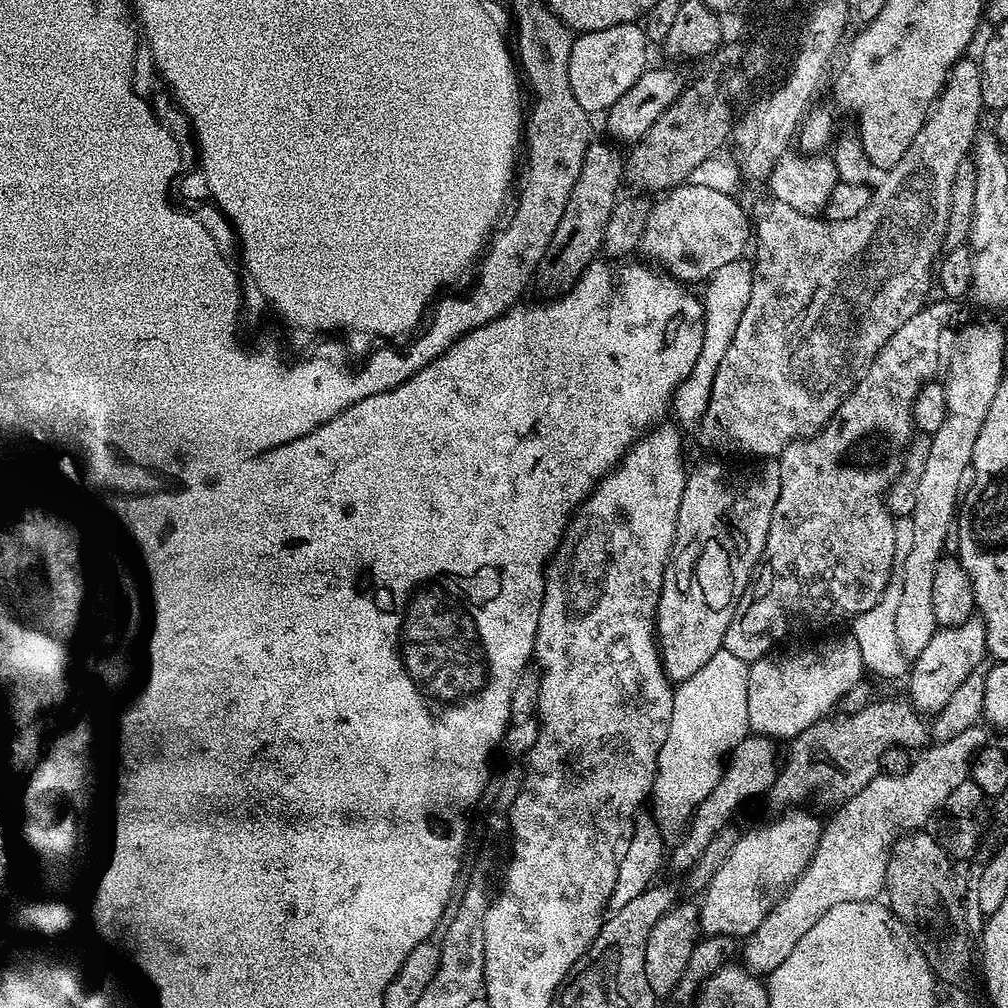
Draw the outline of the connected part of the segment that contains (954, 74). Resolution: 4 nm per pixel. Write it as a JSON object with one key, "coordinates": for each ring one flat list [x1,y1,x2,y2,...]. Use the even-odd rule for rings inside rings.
{"coordinates":[[962,58,954,67,952,67,943,90,941,90,939,96,936,98,936,103,933,104,932,108,928,111,928,119,924,121,922,130,918,130,914,142,910,142,906,154,902,154,900,161,898,161,893,168,887,169,888,184,884,184,883,187,878,185,874,188,874,191,871,193,873,194,872,201,870,201,869,204,857,214,857,216,848,216,845,220,824,220,825,218,817,218,815,216,807,216,806,214,799,213,798,210,794,210,793,207,788,206,785,202,780,202,773,198,766,198,766,200,762,201,761,204,757,206,756,216,754,212,754,252,756,248,756,258,754,257,754,263,752,265,753,290,750,293,750,302,747,303,746,310,742,313,741,322,739,322,738,328,734,333,734,340,730,344,730,348,727,350,726,356,723,358,721,365,718,366,717,374,714,376,713,389,710,390,709,405,706,406,704,417,702,417,698,425,698,432,700,432,701,438,704,439,706,443,724,444,729,440,734,447,741,448,744,452,750,452,756,456,768,456,764,458,779,458,786,450,786,446,790,446,795,440,803,440,815,436,817,432,824,429,829,418,831,418,831,416,838,410,840,403,852,393,852,387,856,385,858,377,863,373,864,369,871,364,872,360,879,351,882,350,886,342,890,342,890,338,894,338,894,334,901,329,906,322,909,322,914,314,918,314,920,309,925,307,926,301,929,299,929,293,934,287,934,269,937,267,938,257,942,252,942,245,945,243,948,235,948,216,952,212,952,187,954,186,954,178,958,174,958,166,966,159,969,153,971,153,972,141,975,139,978,131,978,125,976,125,976,123,980,120,980,112,983,113,985,111,985,106,982,102,982,86,980,85,980,66,975,59,968,59,969,58]]}

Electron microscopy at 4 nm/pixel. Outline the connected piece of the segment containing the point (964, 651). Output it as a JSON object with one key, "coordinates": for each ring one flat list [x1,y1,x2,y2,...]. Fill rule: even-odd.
{"coordinates":[[973,618,953,628,940,628,934,638,930,638,926,650,922,650,922,654,918,654,911,661,906,677,907,699,921,714,940,712,942,706,950,702,954,690,958,690,963,680,970,678,970,674,981,667,983,660,986,660,986,630,983,620]]}

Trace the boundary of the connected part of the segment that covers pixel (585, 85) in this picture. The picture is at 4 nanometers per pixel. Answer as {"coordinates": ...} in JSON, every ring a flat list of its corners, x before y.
{"coordinates":[[637,21,579,33,572,42,567,76,575,101,589,114,605,113,648,67,648,40]]}

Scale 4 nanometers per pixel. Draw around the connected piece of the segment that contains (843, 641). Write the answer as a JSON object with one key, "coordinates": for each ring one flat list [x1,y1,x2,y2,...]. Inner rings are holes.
{"coordinates":[[850,634,804,648,780,651,751,661,748,669,747,727,755,735,788,742,814,722,825,719,844,695,861,683,865,667,857,640]]}

